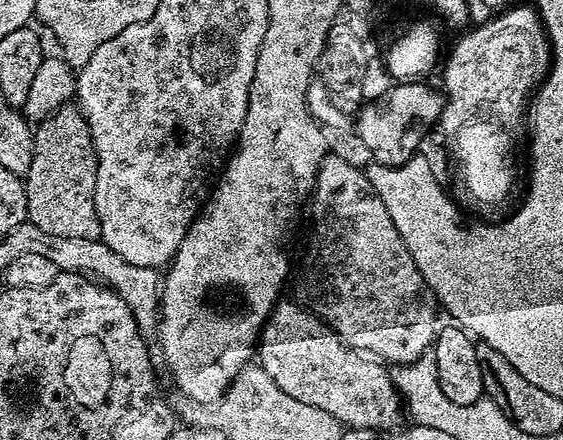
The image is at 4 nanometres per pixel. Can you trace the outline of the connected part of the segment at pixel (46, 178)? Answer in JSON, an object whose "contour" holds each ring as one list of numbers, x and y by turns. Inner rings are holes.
{"contour":[[80,108,55,110,36,125,31,166,24,173,27,220,36,231,59,238,98,239,101,227,95,214,97,156]]}

